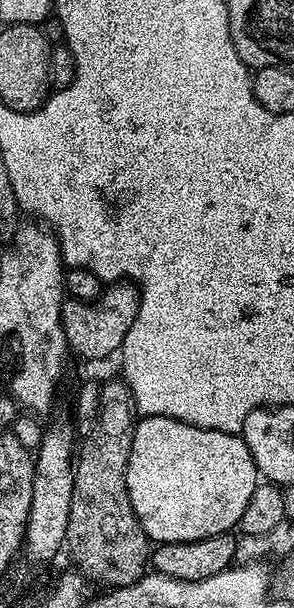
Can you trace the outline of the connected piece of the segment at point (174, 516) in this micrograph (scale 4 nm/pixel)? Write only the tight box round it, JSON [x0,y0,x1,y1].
[127,415,259,544]

